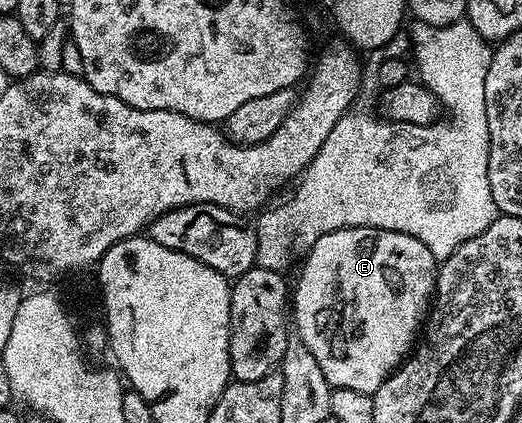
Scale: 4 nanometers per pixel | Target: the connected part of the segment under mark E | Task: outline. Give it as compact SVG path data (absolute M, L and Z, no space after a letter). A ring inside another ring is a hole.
M366 227L339 229L333 233L322 235L322 239L315 241L312 248L307 250L305 257L308 258L305 259L304 266L300 269L300 278L297 279L296 285L294 281L294 292L290 297L290 309L294 314L295 332L298 334L300 341L306 343L306 347L310 347L314 359L318 359L318 367L322 367L322 375L326 375L328 384L333 389L376 393L378 387L382 387L382 383L386 378L404 364L414 348L414 342L417 340L422 326L425 324L436 291L436 275L438 272L436 257L430 255L430 251L426 251L426 246L423 243L418 243L418 239L414 239L410 235L402 235L398 231L367 229Z

